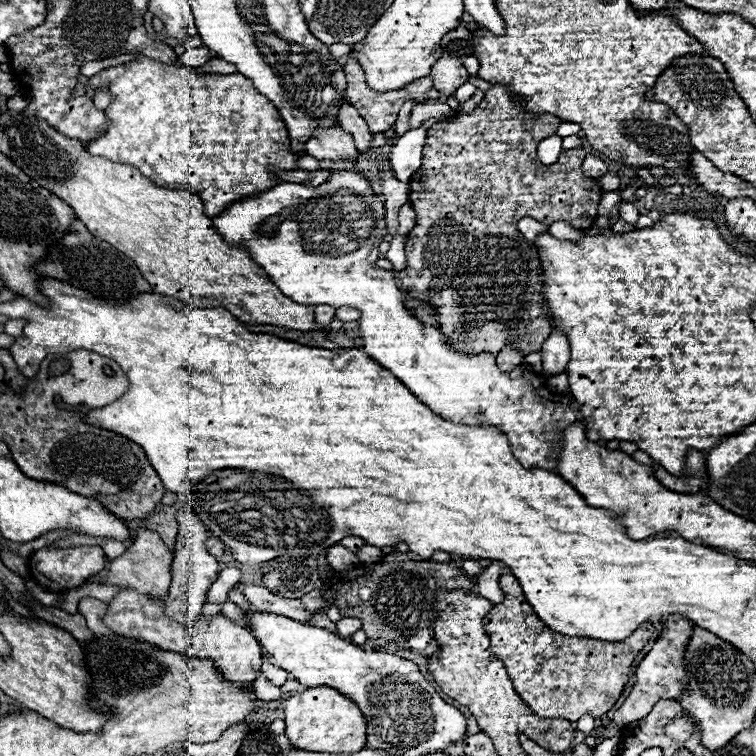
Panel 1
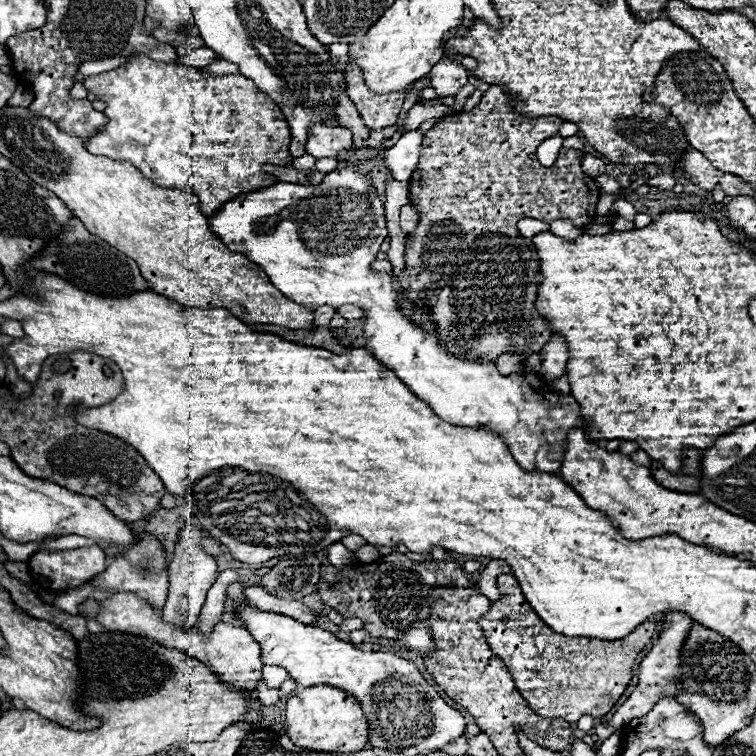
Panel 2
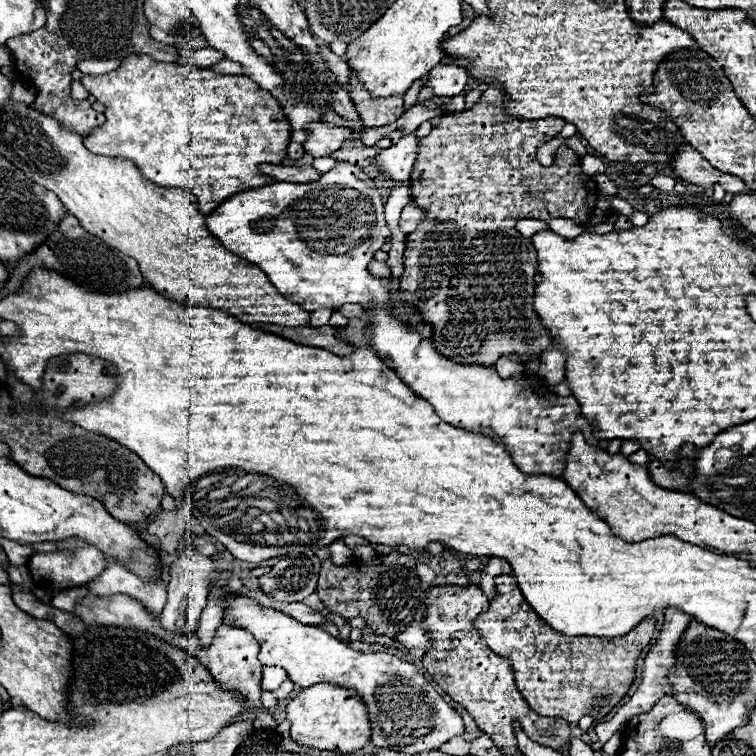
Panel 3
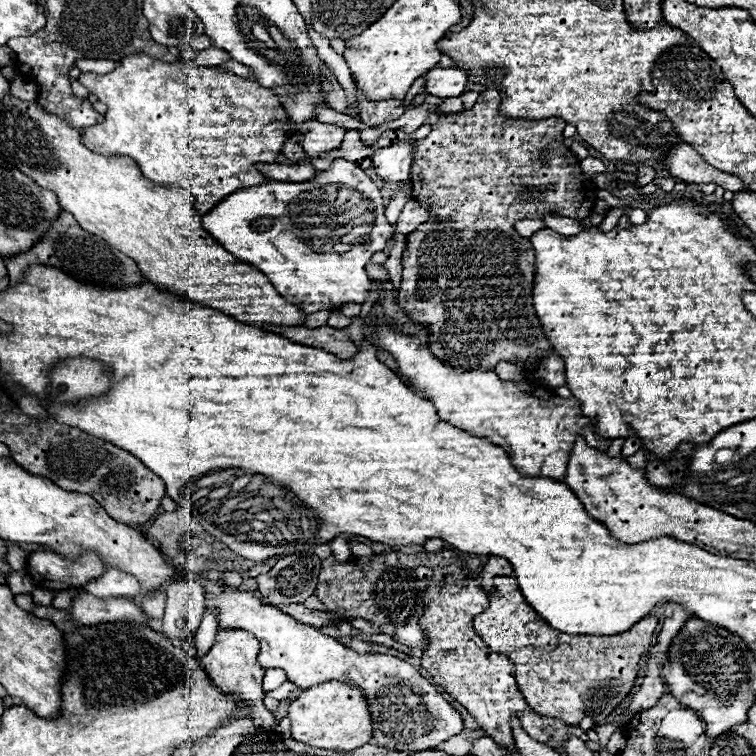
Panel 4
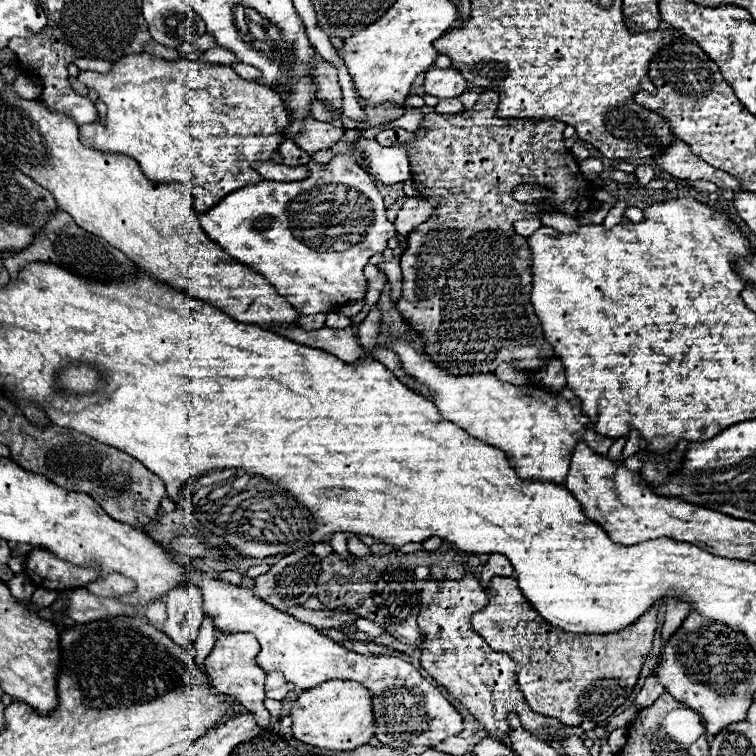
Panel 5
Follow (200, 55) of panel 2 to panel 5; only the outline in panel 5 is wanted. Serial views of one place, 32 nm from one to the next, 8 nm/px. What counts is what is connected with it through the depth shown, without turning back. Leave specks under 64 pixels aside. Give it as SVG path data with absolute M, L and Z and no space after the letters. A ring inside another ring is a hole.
M218 46L206 50L206 52L200 56L200 60L210 62L210 64L228 64L228 66L240 62L240 60L234 56L234 52L230 52L228 48L218 48Z

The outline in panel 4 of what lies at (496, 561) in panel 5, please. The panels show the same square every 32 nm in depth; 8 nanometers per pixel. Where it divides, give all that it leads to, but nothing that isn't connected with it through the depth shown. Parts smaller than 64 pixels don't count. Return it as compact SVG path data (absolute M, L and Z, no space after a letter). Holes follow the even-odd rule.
M490 556L490 560L486 562L484 570L480 572L480 584L482 584L482 588L488 592L490 580L492 580L494 576L508 576L508 574L512 574L510 562L508 562L506 558L502 558L502 556Z

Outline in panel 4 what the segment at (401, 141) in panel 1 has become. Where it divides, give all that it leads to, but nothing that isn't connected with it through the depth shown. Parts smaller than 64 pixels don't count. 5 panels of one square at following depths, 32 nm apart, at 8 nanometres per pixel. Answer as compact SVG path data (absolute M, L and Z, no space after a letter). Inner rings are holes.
M412 140L398 142L388 148L380 148L376 144L364 144L372 150L372 168L378 178L384 182L408 182L410 180L410 164L412 164Z

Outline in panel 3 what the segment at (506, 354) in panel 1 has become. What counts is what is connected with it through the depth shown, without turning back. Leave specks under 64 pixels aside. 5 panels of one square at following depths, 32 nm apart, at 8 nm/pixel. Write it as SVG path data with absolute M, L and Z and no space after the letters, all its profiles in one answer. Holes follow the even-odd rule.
M498 360L498 364L494 366L498 370L498 374L502 378L514 378L514 376L522 376L524 374L524 366L520 362L514 362L514 360Z

